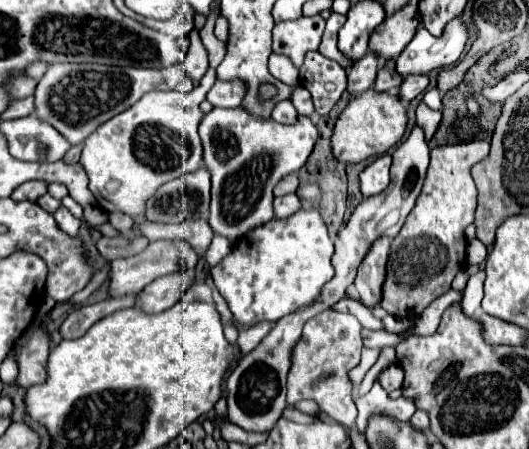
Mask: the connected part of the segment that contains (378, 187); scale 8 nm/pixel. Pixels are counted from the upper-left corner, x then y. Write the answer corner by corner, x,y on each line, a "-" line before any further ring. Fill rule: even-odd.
385,153
363,169
363,173
361,173
361,193
363,193
363,197
371,197
371,195
383,193
387,189
389,167
391,167
391,155

